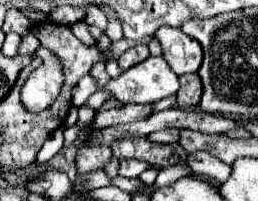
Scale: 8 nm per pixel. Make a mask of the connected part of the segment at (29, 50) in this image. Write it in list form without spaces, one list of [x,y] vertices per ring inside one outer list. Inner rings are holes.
[[[24,34],[22,36],[22,42],[20,42],[20,46],[18,46],[18,54],[20,56],[34,56],[34,52],[38,50],[38,46],[40,46],[40,42],[38,42],[38,38],[34,38],[34,34]]]

